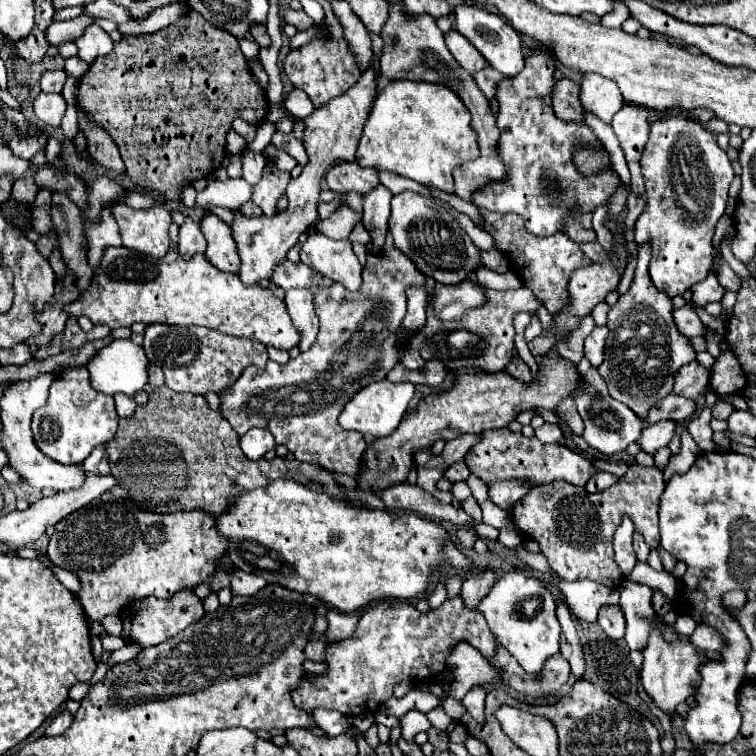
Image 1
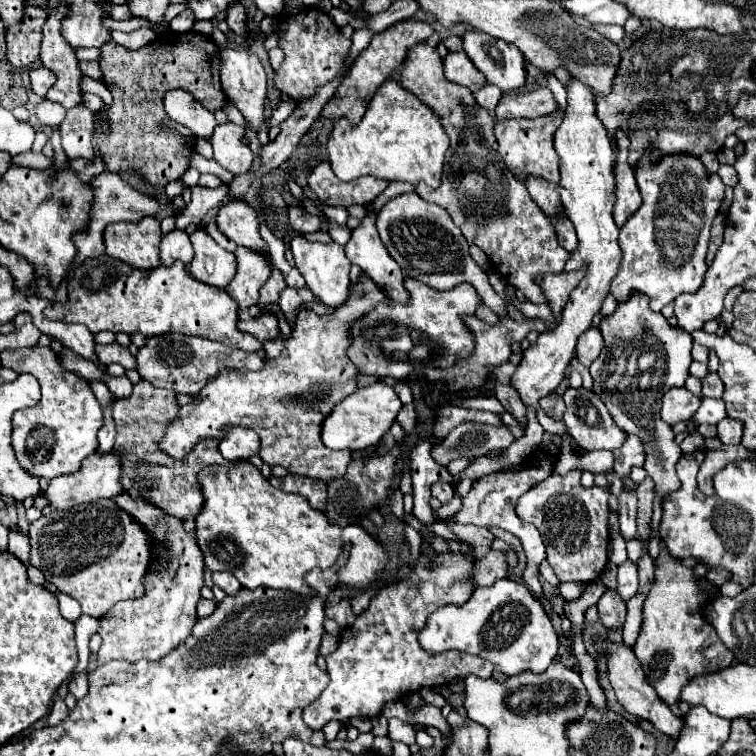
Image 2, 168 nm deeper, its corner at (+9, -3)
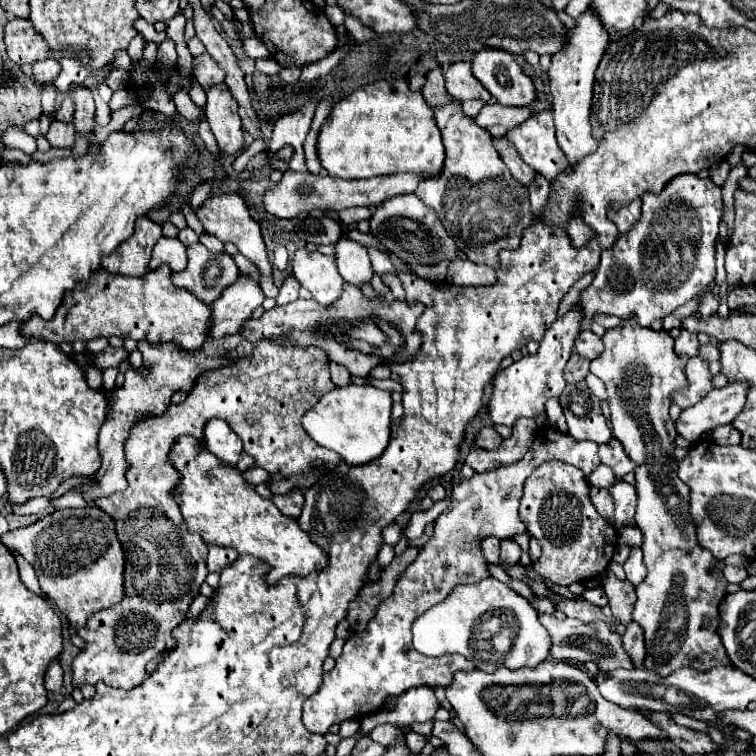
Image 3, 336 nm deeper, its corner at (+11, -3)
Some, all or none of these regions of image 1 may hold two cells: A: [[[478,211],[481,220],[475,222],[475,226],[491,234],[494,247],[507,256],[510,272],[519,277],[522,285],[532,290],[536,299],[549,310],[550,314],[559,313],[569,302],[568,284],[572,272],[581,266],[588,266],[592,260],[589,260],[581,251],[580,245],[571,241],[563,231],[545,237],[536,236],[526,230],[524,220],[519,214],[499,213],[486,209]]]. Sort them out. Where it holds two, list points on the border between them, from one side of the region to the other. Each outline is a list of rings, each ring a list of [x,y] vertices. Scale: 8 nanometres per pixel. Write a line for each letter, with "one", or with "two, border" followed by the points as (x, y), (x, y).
A: one

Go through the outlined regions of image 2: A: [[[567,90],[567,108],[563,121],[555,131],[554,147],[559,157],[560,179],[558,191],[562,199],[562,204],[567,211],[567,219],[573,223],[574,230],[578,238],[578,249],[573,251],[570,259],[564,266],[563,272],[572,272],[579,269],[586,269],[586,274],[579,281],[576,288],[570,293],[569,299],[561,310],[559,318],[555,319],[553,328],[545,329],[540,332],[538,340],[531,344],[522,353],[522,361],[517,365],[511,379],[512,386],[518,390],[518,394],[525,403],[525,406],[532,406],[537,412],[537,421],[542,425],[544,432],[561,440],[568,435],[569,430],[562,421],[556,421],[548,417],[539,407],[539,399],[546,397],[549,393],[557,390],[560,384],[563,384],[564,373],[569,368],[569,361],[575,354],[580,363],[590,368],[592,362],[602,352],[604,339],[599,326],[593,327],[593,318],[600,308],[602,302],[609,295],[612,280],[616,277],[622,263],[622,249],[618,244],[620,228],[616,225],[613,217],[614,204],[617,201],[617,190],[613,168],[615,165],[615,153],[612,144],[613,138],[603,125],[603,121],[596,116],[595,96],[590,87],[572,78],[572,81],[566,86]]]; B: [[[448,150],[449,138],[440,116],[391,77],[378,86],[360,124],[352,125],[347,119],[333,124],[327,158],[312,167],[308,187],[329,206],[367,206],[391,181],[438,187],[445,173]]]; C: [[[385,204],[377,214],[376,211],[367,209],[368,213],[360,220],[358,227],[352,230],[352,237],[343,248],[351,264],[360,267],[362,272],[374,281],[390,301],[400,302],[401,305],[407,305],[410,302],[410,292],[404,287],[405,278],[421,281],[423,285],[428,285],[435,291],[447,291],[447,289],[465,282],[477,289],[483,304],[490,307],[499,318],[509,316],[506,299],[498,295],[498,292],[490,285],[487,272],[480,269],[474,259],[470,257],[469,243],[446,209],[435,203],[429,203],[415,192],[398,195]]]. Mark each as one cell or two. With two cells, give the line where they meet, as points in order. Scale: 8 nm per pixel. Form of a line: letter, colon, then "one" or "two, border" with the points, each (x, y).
A: two, border (591, 326), (577, 338), (574, 347), (575, 353)
B: two, border (326, 159), (333, 172), (342, 180), (371, 175), (388, 182)
C: two, border (377, 214), (376, 228), (379, 238), (405, 277)

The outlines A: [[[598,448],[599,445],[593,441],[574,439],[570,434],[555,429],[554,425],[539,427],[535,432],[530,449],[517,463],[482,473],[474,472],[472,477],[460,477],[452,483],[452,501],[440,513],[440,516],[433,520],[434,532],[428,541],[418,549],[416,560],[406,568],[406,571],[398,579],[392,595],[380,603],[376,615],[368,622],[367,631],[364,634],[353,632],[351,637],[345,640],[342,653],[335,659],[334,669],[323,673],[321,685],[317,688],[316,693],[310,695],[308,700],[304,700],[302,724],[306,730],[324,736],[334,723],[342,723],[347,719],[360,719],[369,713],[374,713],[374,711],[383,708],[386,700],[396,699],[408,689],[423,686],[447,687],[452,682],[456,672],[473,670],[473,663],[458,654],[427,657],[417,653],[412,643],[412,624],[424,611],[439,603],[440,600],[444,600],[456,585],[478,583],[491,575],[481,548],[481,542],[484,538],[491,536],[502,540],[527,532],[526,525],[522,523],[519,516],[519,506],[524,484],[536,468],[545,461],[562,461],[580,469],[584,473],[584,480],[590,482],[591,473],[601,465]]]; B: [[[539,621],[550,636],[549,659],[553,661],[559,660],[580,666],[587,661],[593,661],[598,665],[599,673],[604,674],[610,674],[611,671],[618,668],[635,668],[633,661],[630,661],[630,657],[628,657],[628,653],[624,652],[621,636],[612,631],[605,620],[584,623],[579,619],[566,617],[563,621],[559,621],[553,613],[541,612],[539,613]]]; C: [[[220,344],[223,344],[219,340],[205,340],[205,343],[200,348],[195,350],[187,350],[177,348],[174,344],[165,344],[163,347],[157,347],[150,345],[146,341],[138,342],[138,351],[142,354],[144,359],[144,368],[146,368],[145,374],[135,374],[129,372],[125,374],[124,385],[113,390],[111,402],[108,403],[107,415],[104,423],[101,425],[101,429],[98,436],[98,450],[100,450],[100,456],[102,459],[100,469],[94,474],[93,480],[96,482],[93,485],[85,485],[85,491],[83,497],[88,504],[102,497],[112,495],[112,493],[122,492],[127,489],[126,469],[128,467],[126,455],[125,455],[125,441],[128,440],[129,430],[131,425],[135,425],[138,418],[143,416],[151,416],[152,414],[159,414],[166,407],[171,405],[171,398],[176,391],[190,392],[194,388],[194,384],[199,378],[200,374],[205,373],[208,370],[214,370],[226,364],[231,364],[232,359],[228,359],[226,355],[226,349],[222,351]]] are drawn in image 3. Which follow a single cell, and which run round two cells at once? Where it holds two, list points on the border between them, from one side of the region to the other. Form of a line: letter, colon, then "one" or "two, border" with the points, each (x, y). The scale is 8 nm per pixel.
A: one
B: one
C: one

